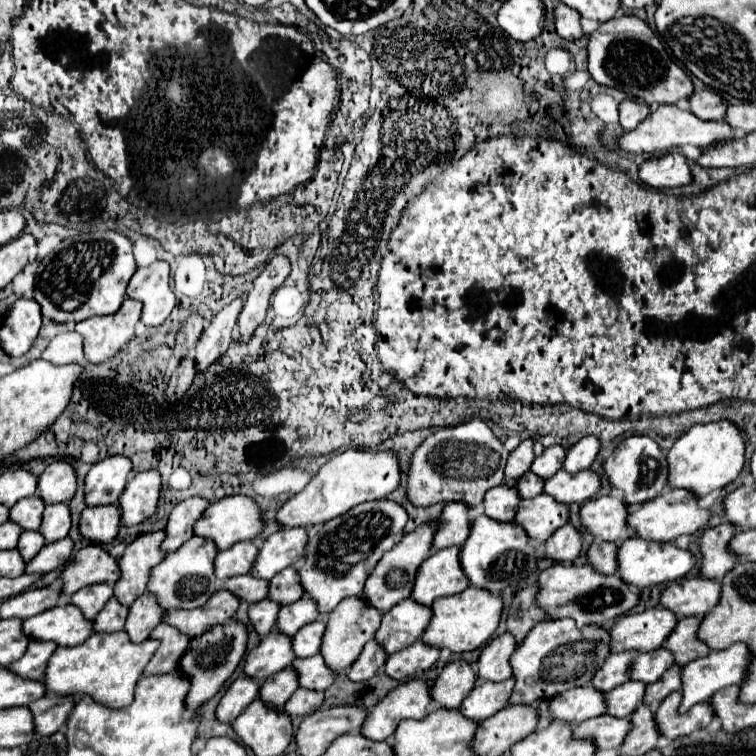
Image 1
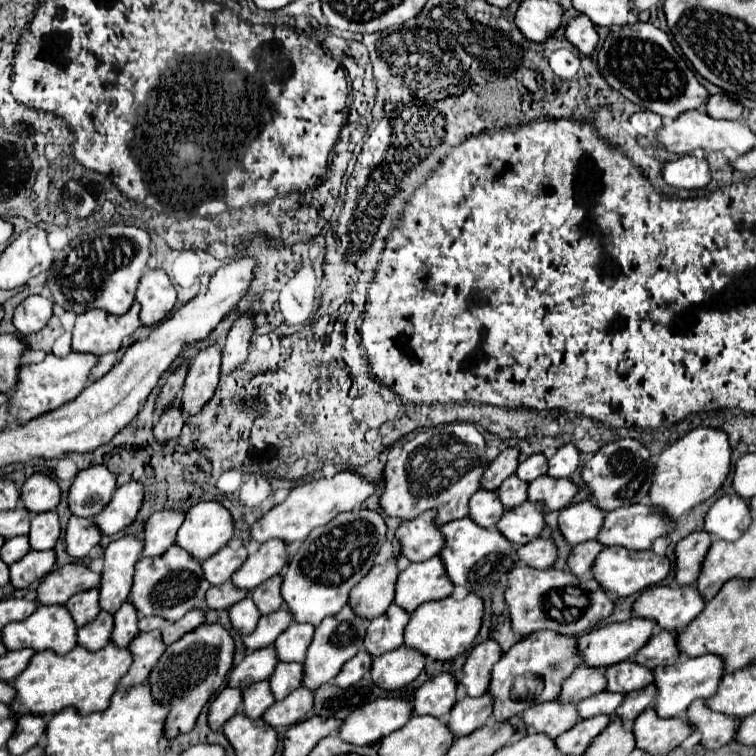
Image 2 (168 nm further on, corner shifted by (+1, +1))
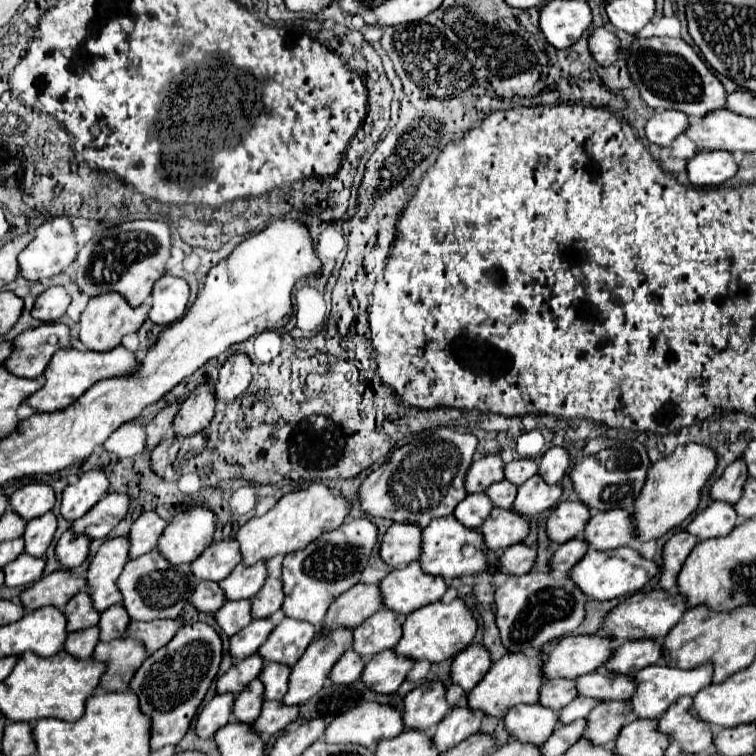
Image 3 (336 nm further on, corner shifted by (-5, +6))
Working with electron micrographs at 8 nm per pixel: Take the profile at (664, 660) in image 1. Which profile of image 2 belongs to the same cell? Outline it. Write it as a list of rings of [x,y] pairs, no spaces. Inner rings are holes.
[[[622,661],[622,663],[616,663],[616,665],[608,667],[604,677],[606,677],[606,691],[630,693],[630,691],[642,689],[642,687],[652,683],[652,669],[644,669],[644,665],[632,665],[632,661]]]

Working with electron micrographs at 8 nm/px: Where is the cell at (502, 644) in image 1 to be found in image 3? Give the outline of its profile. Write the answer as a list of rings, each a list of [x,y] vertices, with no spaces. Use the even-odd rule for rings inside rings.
[[[472,644],[454,658],[452,682],[460,684],[466,692],[470,692],[486,676],[490,666],[492,660],[490,660],[490,652],[486,652],[486,646]]]

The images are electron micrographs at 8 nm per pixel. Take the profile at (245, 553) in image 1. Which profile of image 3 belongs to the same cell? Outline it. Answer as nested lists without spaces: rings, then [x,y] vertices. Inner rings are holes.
[[[234,538],[214,542],[206,548],[194,562],[192,572],[202,580],[224,580],[238,564],[242,562],[242,554],[238,552],[238,542]]]

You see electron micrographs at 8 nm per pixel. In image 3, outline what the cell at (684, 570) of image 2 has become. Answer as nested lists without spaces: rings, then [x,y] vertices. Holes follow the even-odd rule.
[[[678,532],[666,542],[664,564],[662,564],[662,574],[660,574],[660,588],[664,588],[666,592],[676,592],[678,572],[682,570],[682,564],[686,562],[688,554],[698,544],[698,540],[700,538],[688,532]]]

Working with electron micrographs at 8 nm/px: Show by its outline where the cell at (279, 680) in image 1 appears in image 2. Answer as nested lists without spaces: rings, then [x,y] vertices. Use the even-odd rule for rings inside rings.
[[[268,681],[252,683],[248,689],[242,693],[242,709],[240,713],[252,719],[262,717],[262,713],[274,703],[272,693],[268,693]]]

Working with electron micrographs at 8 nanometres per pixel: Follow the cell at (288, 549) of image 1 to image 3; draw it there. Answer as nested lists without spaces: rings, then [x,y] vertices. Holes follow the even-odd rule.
[[[238,564],[232,570],[232,574],[220,582],[220,586],[226,592],[228,600],[252,598],[264,586],[266,578],[268,578],[266,564],[254,564],[254,566]]]

